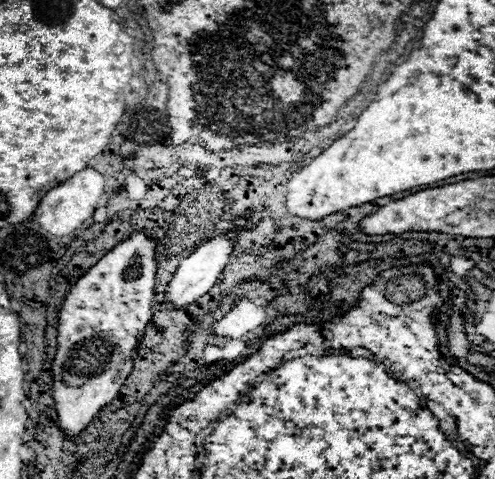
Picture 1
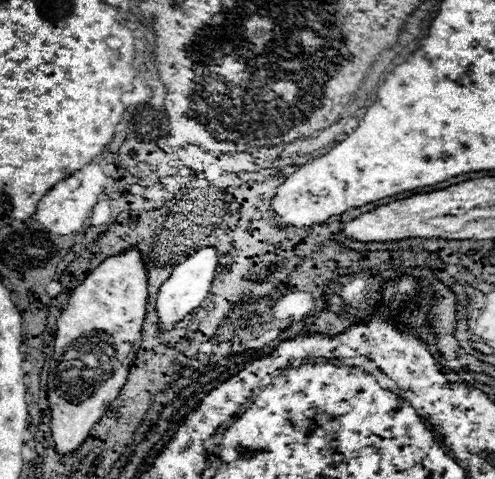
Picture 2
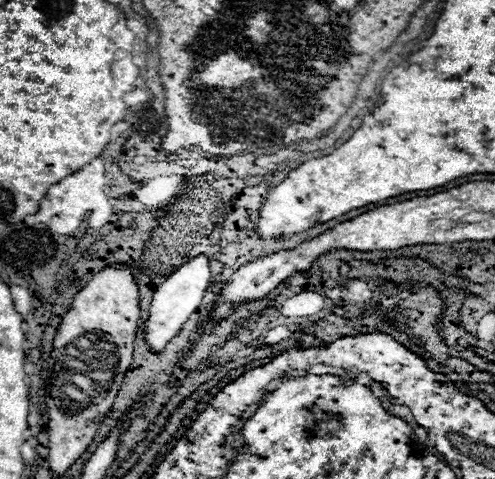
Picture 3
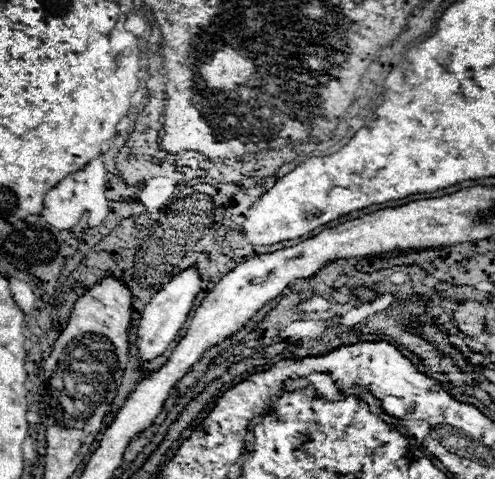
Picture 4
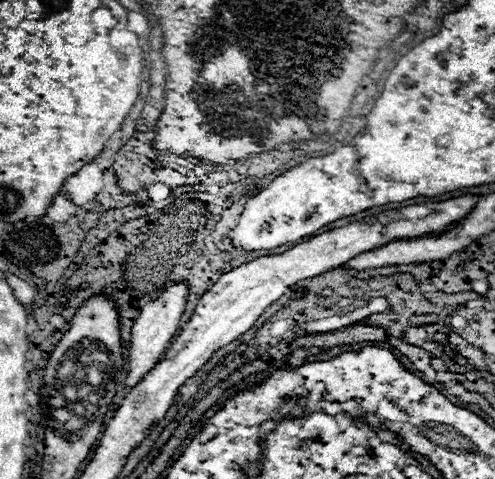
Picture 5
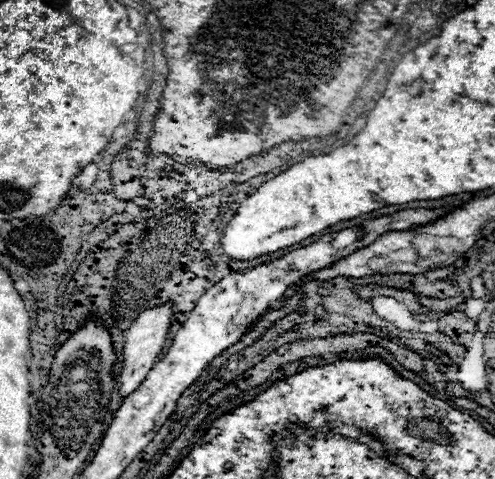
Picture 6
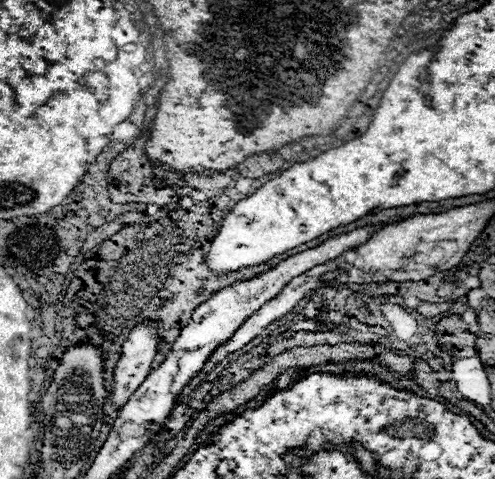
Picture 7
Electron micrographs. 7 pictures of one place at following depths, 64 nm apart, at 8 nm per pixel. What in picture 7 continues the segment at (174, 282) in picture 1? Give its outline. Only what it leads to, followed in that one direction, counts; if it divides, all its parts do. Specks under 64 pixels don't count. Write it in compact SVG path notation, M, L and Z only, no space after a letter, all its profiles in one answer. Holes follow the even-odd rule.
M140 324L126 338L120 360L114 368L114 382L110 396L114 410L120 410L128 402L128 398L138 390L138 386L146 380L152 368L154 354L156 354L154 328Z

